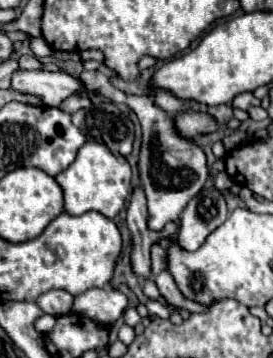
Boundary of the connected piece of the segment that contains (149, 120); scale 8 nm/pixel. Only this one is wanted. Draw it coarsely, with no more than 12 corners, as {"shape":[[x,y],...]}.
{"shape":[[99,71],[85,87],[141,122],[147,226],[177,220],[203,188],[205,152],[151,98],[127,96]]}

